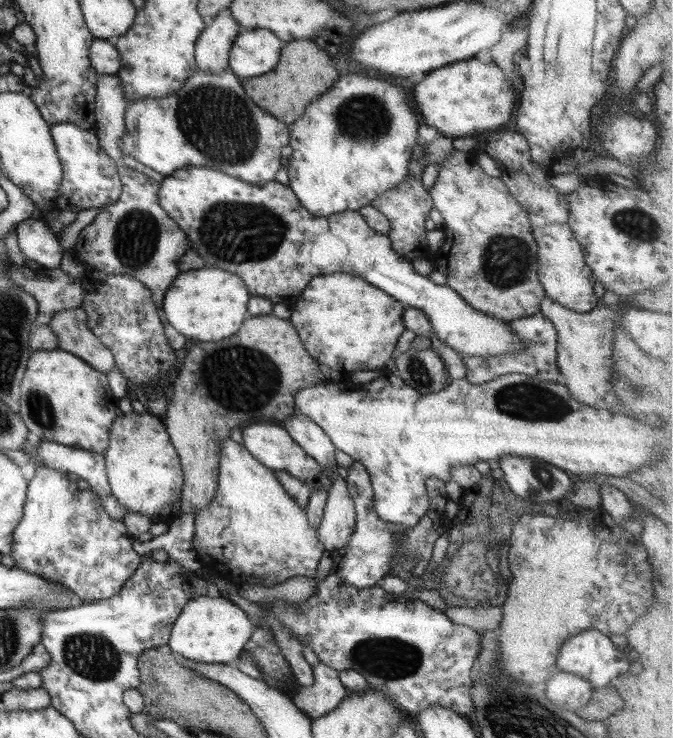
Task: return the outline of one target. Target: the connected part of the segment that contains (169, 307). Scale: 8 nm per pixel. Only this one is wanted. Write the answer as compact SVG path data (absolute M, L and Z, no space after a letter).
M210 266L204 270L184 272L172 281L164 295L164 322L186 338L194 338L200 342L216 342L240 330L242 320L249 317L246 310L251 296L246 284L238 276L220 268Z

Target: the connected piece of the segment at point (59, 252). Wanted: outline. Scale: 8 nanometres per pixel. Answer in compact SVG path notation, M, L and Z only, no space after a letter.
M41 217L20 222L15 232L20 251L27 260L45 268L61 267L65 250L60 245L60 237L50 230Z

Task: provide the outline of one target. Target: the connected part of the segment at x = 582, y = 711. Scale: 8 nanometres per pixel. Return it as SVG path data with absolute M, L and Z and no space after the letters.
M594 689L591 700L585 705L576 708L575 714L587 721L605 721L615 717L622 711L625 700L616 694Z

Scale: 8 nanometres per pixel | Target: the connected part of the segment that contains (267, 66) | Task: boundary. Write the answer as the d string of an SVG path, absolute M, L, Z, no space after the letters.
M266 28L241 30L230 49L229 69L245 79L266 74L278 64L284 45Z

